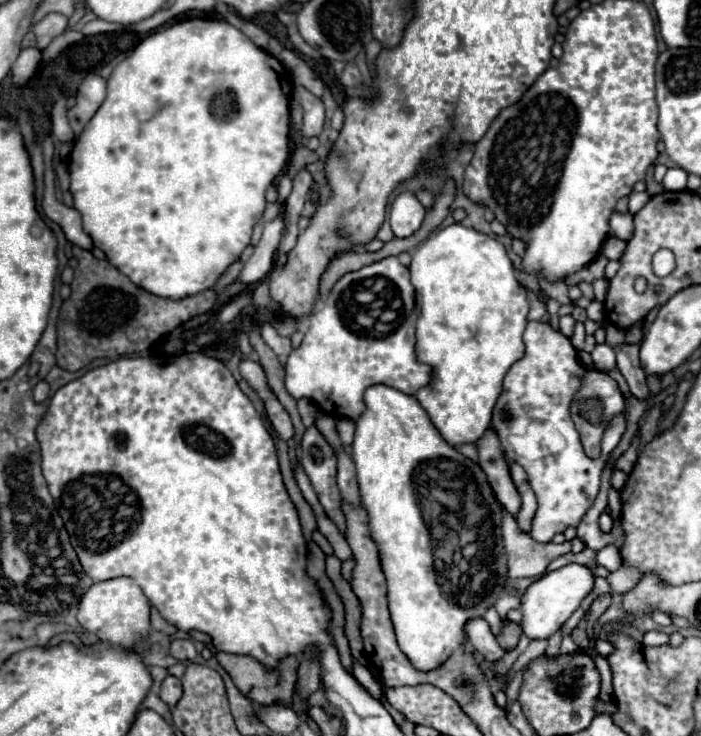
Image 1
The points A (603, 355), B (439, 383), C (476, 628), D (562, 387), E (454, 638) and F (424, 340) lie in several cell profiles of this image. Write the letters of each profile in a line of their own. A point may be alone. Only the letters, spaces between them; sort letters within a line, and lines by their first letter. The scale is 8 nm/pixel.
A
B F
C
D
E

